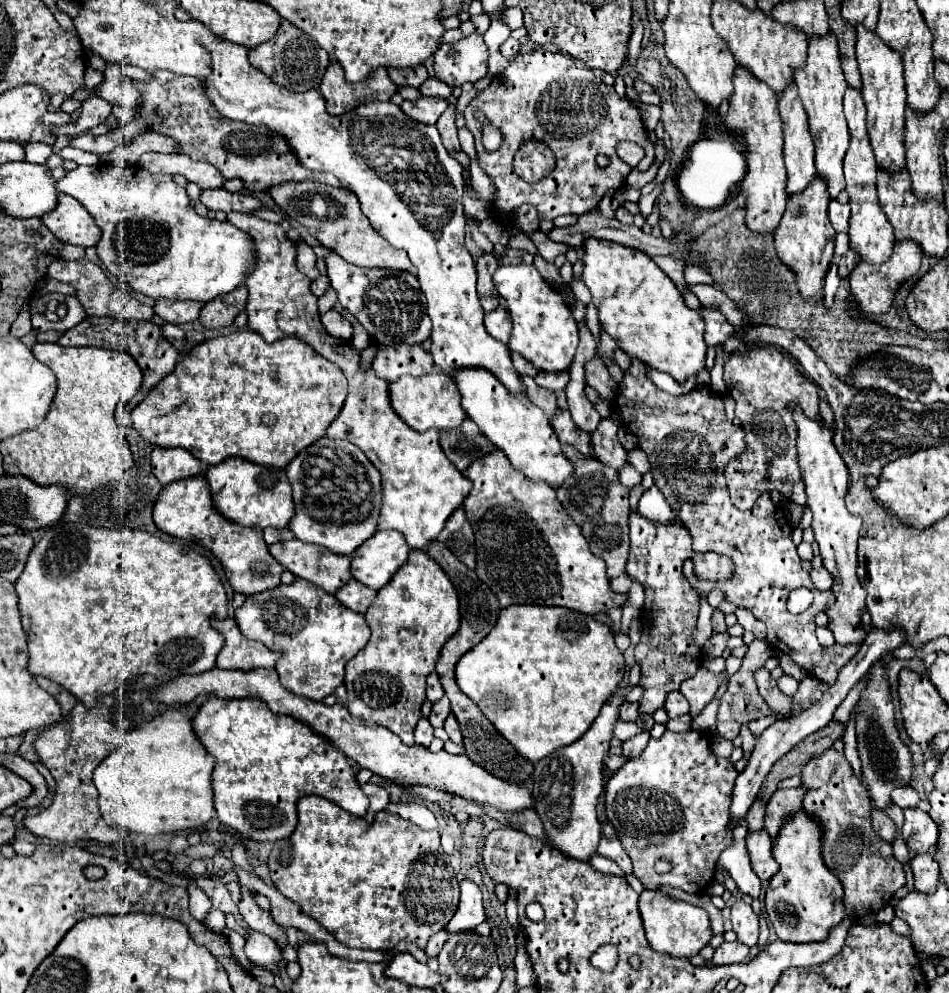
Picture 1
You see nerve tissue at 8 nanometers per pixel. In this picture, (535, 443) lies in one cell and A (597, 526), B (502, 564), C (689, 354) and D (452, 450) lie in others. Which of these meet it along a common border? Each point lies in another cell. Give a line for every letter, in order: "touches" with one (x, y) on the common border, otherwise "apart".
A: touches (570, 461)
B: touches (522, 471)
C: apart
D: touches (482, 432)

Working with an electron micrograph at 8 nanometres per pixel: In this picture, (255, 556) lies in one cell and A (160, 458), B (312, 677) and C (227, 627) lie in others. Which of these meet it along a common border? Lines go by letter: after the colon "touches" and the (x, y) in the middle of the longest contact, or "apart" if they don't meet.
A: touches (182, 479)
B: touches (264, 590)
C: apart

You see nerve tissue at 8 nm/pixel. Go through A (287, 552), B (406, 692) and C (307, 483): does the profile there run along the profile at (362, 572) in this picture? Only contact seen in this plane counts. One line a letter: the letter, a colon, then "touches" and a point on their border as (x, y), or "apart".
A: touches (349, 567)
B: touches (395, 571)
C: touches (364, 542)

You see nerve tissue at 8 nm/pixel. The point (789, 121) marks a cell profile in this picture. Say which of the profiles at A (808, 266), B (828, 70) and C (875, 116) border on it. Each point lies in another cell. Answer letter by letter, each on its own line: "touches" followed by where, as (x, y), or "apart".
A: touches (804, 188)
B: touches (807, 126)
C: apart

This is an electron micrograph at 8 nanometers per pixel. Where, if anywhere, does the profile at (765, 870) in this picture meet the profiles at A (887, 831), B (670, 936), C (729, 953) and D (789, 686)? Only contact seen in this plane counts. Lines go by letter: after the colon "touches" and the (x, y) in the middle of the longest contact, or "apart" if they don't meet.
A: apart
B: apart
C: apart
D: apart

